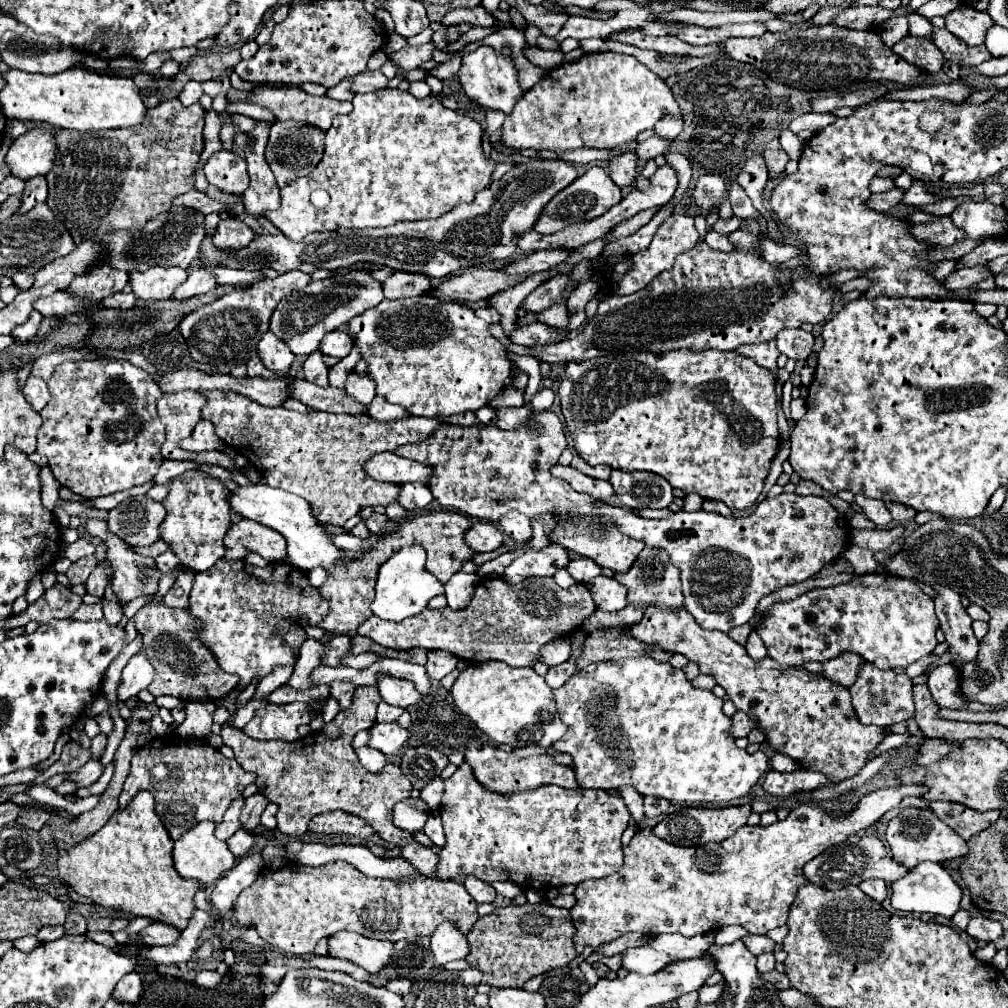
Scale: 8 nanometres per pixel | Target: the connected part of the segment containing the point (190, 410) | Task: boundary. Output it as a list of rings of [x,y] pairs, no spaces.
[[[175,392],[175,394],[165,394],[159,398],[157,404],[157,414],[161,418],[161,422],[165,424],[167,430],[167,442],[161,446],[161,454],[163,458],[171,458],[171,460],[185,460],[185,450],[181,450],[179,442],[187,436],[191,436],[195,424],[201,420],[201,408],[203,404],[207,404],[207,398],[199,392]]]

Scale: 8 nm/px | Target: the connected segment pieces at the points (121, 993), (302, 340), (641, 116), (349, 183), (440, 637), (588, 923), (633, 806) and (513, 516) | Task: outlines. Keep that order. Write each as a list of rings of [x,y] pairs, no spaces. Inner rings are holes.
[[[129,972],[129,974],[125,974],[121,980],[119,980],[119,984],[115,986],[115,996],[117,998],[123,998],[123,1000],[127,1000],[127,1002],[137,1002],[139,1000],[139,996],[141,996],[141,992],[143,992],[143,984],[141,984],[141,976],[139,976],[139,972]]]
[[[353,270],[349,274],[335,274],[331,278],[311,282],[307,288],[295,290],[291,296],[283,298],[271,316],[271,330],[275,330],[275,336],[287,340],[293,354],[311,354],[319,350],[325,334],[341,328],[353,316],[377,306],[383,298],[383,284],[375,280],[371,272]],[[281,330],[285,330],[287,336]]]
[[[593,52],[583,54],[575,62],[563,62],[557,68],[545,72],[545,76],[527,90],[515,104],[513,114],[505,118],[501,142],[509,148],[533,148],[533,150],[577,150],[577,148],[617,148],[633,142],[639,132],[655,128],[665,116],[681,118],[681,108],[671,88],[653,74],[645,64],[627,54],[617,52]]]
[[[383,88],[379,92],[371,92],[371,94],[355,94],[353,98],[353,112],[345,114],[345,116],[337,116],[333,120],[333,126],[327,130],[325,134],[325,154],[321,158],[321,162],[317,164],[317,168],[309,174],[303,176],[299,180],[293,180],[291,184],[287,184],[287,188],[281,190],[281,206],[275,212],[269,212],[267,218],[289,238],[289,240],[303,240],[307,234],[311,232],[319,232],[319,230],[337,230],[337,228],[381,228],[381,226],[391,226],[395,222],[403,222],[403,220],[421,220],[421,218],[439,218],[443,214],[447,214],[449,210],[453,210],[457,204],[465,204],[465,202],[473,202],[475,194],[479,190],[485,190],[493,180],[493,170],[497,166],[497,162],[489,156],[485,156],[483,152],[483,128],[479,122],[475,122],[469,116],[461,116],[455,110],[445,108],[437,96],[427,96],[423,100],[411,96],[409,92],[403,92],[399,88]]]
[[[495,576],[479,582],[473,600],[463,610],[451,610],[449,606],[437,610],[427,606],[417,616],[397,624],[371,616],[357,632],[395,650],[447,650],[465,662],[501,660],[509,666],[533,666],[539,660],[539,650],[547,642],[575,634],[595,610],[597,606],[585,584],[563,590],[553,578],[527,578],[513,586],[501,576]]]
[[[901,784],[893,788],[881,788],[863,796],[857,808],[849,814],[835,814],[825,810],[819,804],[801,804],[791,810],[789,818],[775,822],[771,826],[741,826],[735,836],[719,844],[703,844],[693,848],[681,848],[659,840],[649,828],[639,830],[629,846],[623,848],[625,864],[623,868],[609,878],[585,880],[577,886],[575,898],[577,904],[571,908],[571,918],[577,928],[573,940],[595,950],[603,942],[617,940],[627,932],[641,932],[645,936],[679,932],[683,936],[695,936],[705,932],[717,932],[721,926],[739,924],[751,934],[767,934],[769,930],[783,926],[787,922],[787,912],[795,900],[797,888],[807,882],[803,866],[819,856],[833,844],[845,842],[851,834],[857,834],[877,822],[887,810],[893,810],[901,804],[905,796],[923,796],[929,788],[925,784]]]
[[[623,786],[623,788],[619,788],[617,790],[619,792],[619,796],[623,798],[623,802],[625,802],[625,806],[627,806],[627,810],[629,810],[629,814],[635,818],[635,822],[641,822],[643,820],[643,794],[639,794],[635,788],[631,788],[631,786]]]
[[[511,510],[505,516],[501,516],[497,524],[515,542],[525,542],[531,536],[531,522],[529,522],[529,518],[525,514],[517,512],[517,510]]]

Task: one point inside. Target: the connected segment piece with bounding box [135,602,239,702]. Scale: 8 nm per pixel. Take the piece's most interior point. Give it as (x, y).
(183, 668)

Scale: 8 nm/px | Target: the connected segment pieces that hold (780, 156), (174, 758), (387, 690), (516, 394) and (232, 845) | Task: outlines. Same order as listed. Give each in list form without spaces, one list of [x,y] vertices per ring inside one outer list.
[[[779,138],[771,140],[771,142],[765,146],[763,158],[765,158],[765,164],[767,164],[767,168],[769,168],[769,176],[775,176],[775,178],[783,174],[785,164],[789,162],[789,154],[781,148]]]
[[[165,740],[159,746],[139,748],[131,760],[129,778],[123,784],[123,792],[119,796],[119,808],[125,808],[127,802],[139,790],[153,790],[157,816],[167,828],[173,840],[179,840],[187,830],[191,830],[197,822],[211,820],[219,824],[223,814],[231,806],[231,802],[243,796],[247,784],[255,782],[255,774],[245,772],[237,760],[225,758],[217,748],[207,742],[191,742],[191,740]]]
[[[379,674],[377,688],[381,694],[381,700],[393,706],[409,708],[411,704],[417,704],[421,700],[421,694],[415,690],[415,686],[403,678],[395,678],[391,674]]]
[[[507,386],[505,392],[497,394],[497,396],[489,402],[489,406],[493,406],[493,408],[501,408],[501,406],[523,406],[523,392],[517,390],[517,388]]]
[[[241,828],[239,832],[235,832],[235,836],[231,836],[231,840],[227,840],[227,846],[235,856],[247,856],[255,848],[255,836]]]

